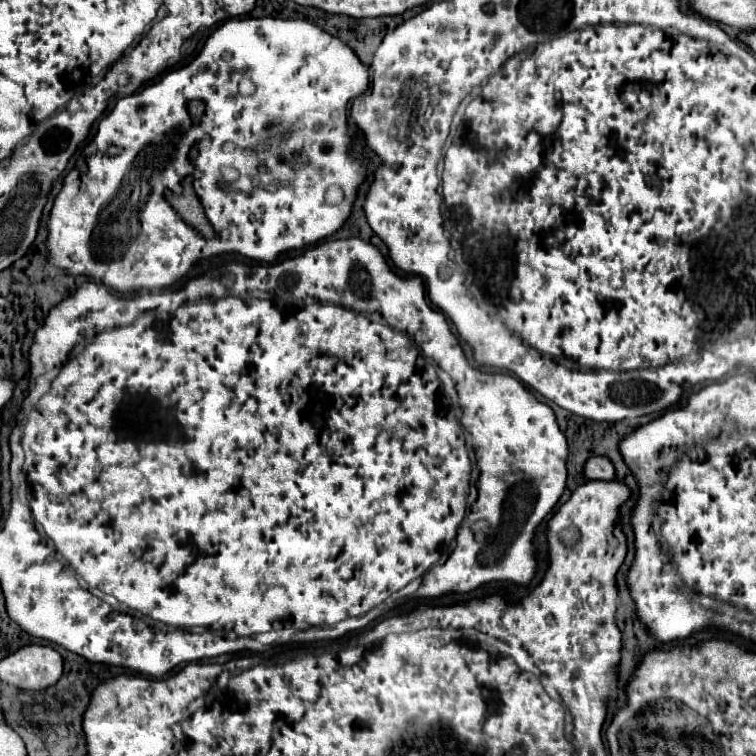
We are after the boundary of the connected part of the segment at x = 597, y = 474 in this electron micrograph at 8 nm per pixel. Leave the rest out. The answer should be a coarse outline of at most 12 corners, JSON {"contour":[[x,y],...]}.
{"contour":[[607,456],[585,464],[589,480],[613,480],[615,468]]}

